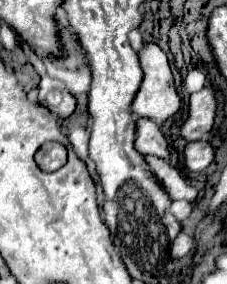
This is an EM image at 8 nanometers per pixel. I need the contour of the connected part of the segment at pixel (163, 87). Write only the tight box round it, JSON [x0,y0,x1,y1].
[131,44,181,124]

